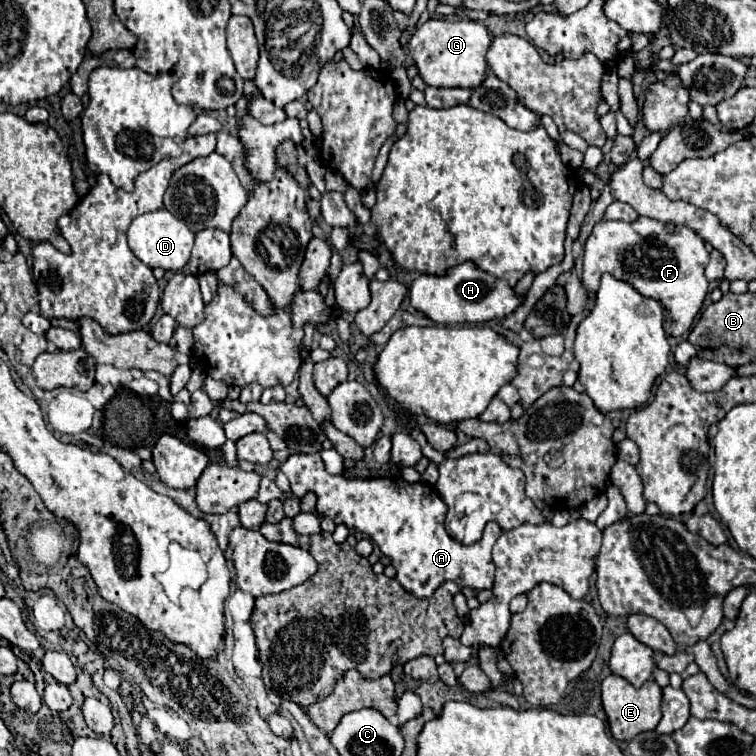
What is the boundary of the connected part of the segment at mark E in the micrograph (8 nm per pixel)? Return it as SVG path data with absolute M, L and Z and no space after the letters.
M611 674L601 682L601 700L615 740L633 740L641 732L655 730L661 720L661 688L655 680L647 680L641 688L633 688L625 678Z

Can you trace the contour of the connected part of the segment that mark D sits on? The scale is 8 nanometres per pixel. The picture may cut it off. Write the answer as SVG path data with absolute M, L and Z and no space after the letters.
M165 208L137 216L131 222L129 232L127 232L129 248L141 262L145 262L151 268L163 268L163 270L173 270L173 272L181 270L189 262L191 248L193 248L193 236L195 234Z

